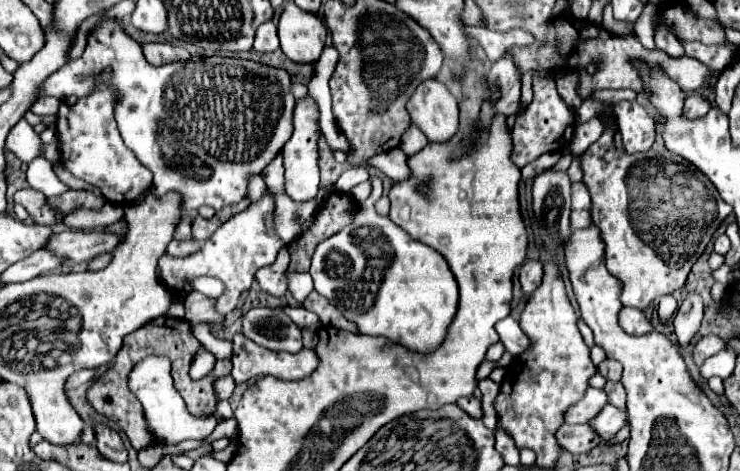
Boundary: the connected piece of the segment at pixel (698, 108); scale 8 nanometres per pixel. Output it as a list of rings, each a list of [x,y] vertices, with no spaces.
[[[693,93],[685,99],[685,115],[689,119],[695,119],[695,117],[703,117],[707,111],[711,109],[711,103],[705,95],[699,95],[699,93]]]

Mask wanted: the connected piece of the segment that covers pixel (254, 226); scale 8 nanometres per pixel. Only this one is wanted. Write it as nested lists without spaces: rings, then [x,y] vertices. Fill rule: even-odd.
[[[267,189],[257,203],[251,203],[245,211],[241,211],[235,217],[231,217],[229,221],[225,221],[213,233],[213,237],[203,243],[199,253],[191,253],[189,257],[183,257],[183,259],[163,255],[159,259],[159,269],[161,269],[161,279],[167,285],[171,297],[185,299],[189,293],[193,293],[193,287],[189,285],[187,279],[215,277],[215,279],[221,279],[225,285],[225,293],[215,299],[215,309],[219,309],[219,313],[223,313],[223,315],[235,311],[239,297],[245,291],[249,291],[251,283],[255,281],[255,271],[259,267],[273,263],[279,249],[285,247],[283,239],[275,231],[273,219],[275,219],[275,197]]]

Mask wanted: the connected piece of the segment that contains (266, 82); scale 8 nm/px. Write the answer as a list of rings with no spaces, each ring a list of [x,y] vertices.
[[[103,19],[87,37],[87,47],[81,55],[81,59],[75,59],[75,61],[69,61],[67,65],[63,65],[63,69],[57,69],[55,73],[51,73],[51,77],[47,77],[47,81],[43,81],[43,85],[39,87],[39,99],[43,97],[57,97],[57,99],[67,99],[71,95],[77,95],[77,97],[83,97],[83,95],[89,95],[95,85],[99,85],[101,81],[97,81],[97,73],[103,69],[103,67],[111,67],[113,69],[113,79],[109,81],[109,85],[113,85],[117,91],[119,91],[119,103],[115,107],[115,117],[117,117],[117,125],[119,125],[119,131],[121,131],[121,137],[125,141],[127,147],[131,147],[137,155],[137,159],[151,169],[153,173],[153,187],[151,191],[155,195],[165,195],[167,191],[179,191],[183,195],[183,209],[191,211],[191,209],[199,209],[201,205],[209,205],[213,207],[215,211],[219,211],[221,207],[225,205],[231,205],[231,203],[239,203],[243,197],[247,197],[247,177],[253,175],[253,173],[261,173],[273,159],[275,155],[281,151],[281,147],[287,143],[287,139],[291,137],[293,133],[293,107],[295,107],[295,99],[291,95],[291,81],[289,81],[289,75],[287,71],[283,69],[273,69],[273,67],[265,67],[261,63],[255,63],[255,61],[243,61],[243,59],[229,59],[229,57],[205,57],[203,61],[187,61],[187,63],[167,63],[167,65],[159,65],[159,67],[153,67],[147,63],[143,51],[141,51],[141,43],[137,39],[133,39],[131,35],[127,35],[121,27],[121,23],[117,19]]]

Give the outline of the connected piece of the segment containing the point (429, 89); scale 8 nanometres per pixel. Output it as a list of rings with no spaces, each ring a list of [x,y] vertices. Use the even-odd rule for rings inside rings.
[[[437,79],[421,81],[407,101],[411,123],[417,125],[429,141],[449,141],[459,129],[459,103],[455,95]]]

